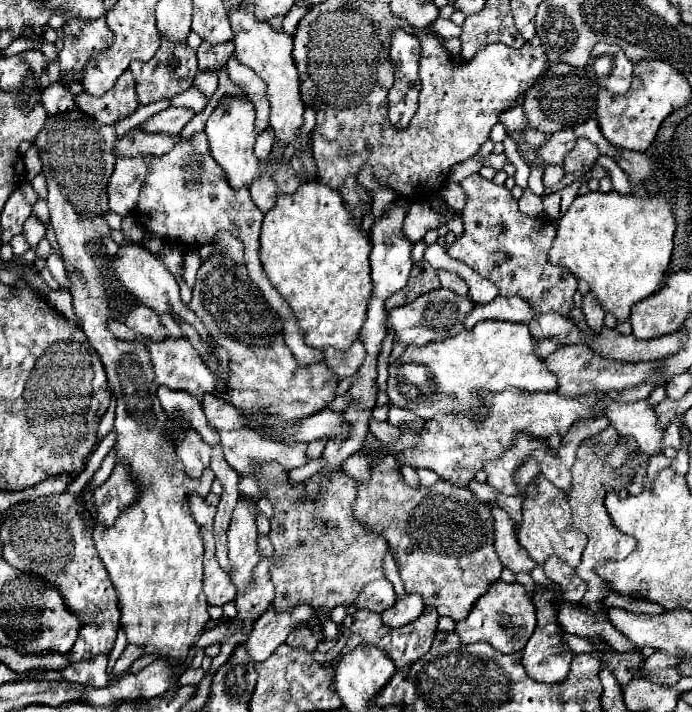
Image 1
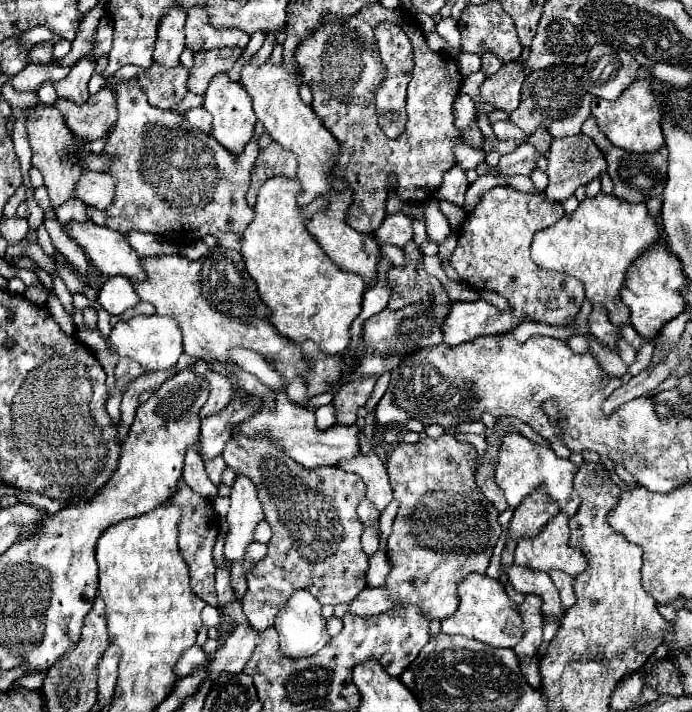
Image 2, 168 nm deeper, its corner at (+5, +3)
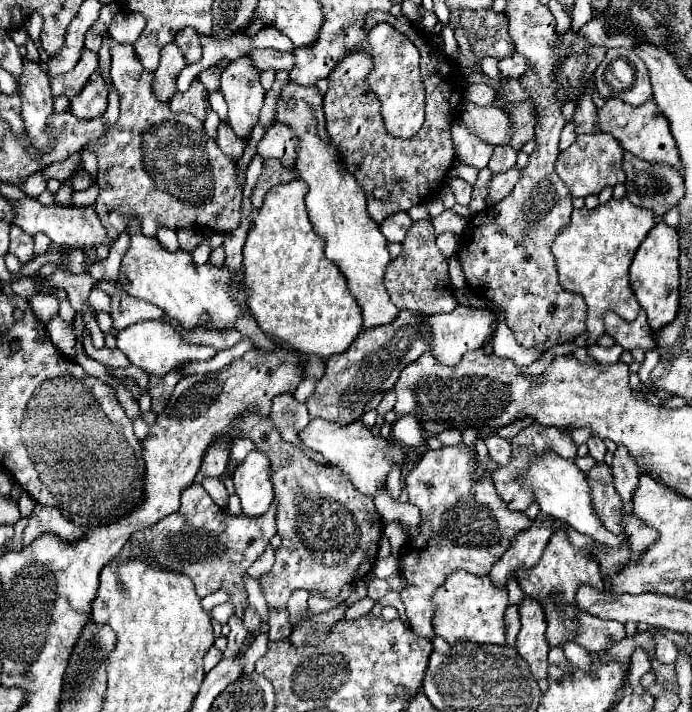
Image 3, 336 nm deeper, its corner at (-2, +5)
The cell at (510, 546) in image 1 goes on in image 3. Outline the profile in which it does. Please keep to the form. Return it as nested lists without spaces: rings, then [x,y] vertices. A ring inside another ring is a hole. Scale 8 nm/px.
[[[579,611],[577,623],[579,623],[579,635],[575,635],[573,641],[577,645],[581,645],[583,649],[587,649],[589,653],[605,651],[613,643],[619,643],[625,637],[623,623],[603,621],[603,619],[593,617],[593,615],[585,613],[585,611],[583,613]]]

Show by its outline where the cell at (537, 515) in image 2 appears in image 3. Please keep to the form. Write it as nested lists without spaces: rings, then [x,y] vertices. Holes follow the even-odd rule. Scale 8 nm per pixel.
[[[535,519],[527,531],[521,531],[515,537],[515,543],[503,553],[503,557],[495,563],[489,577],[497,587],[507,585],[507,577],[517,573],[519,567],[533,567],[549,543],[553,535],[553,525],[549,519]]]

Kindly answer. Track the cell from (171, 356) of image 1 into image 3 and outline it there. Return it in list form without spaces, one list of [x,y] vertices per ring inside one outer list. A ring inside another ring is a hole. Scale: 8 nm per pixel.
[[[247,411],[235,419],[231,427],[231,437],[247,437],[255,443],[257,451],[265,453],[271,461],[271,483],[273,483],[273,493],[275,493],[275,505],[277,505],[277,535],[281,537],[281,547],[275,551],[275,565],[269,573],[259,577],[261,591],[267,599],[267,625],[269,625],[269,639],[279,641],[287,639],[291,633],[291,623],[289,623],[289,611],[287,611],[287,601],[293,591],[305,589],[305,591],[319,591],[325,599],[335,599],[341,595],[345,585],[355,585],[357,581],[363,581],[371,575],[375,559],[377,559],[377,541],[383,535],[383,519],[377,513],[373,505],[373,497],[363,495],[355,491],[355,487],[347,481],[347,477],[341,475],[341,471],[319,465],[313,459],[309,459],[299,447],[293,443],[287,443],[279,431],[273,427],[273,419],[267,415],[255,415],[255,411]]]

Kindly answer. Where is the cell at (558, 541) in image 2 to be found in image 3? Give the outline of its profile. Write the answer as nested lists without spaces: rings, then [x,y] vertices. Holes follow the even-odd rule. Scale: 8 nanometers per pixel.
[[[555,531],[549,539],[541,561],[535,567],[517,571],[519,585],[527,597],[537,599],[545,609],[547,619],[547,641],[549,645],[561,645],[563,641],[571,641],[575,635],[575,611],[579,609],[575,603],[575,591],[581,583],[589,583],[597,589],[605,589],[603,577],[599,573],[599,563],[587,555],[585,551],[571,545],[567,531]]]

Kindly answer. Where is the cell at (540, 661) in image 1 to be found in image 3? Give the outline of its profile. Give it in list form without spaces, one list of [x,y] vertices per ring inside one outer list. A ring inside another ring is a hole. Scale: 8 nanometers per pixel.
[[[523,599],[519,605],[521,631],[517,635],[517,653],[527,661],[533,677],[539,683],[539,689],[547,691],[547,639],[545,629],[547,621],[543,607],[533,599]]]

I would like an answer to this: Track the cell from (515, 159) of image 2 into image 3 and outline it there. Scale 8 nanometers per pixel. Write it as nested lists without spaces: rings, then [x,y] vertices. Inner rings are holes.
[[[511,167],[503,173],[497,173],[493,175],[493,181],[489,185],[489,205],[501,201],[503,197],[507,197],[511,191],[513,191],[513,185],[519,181],[519,167]]]

